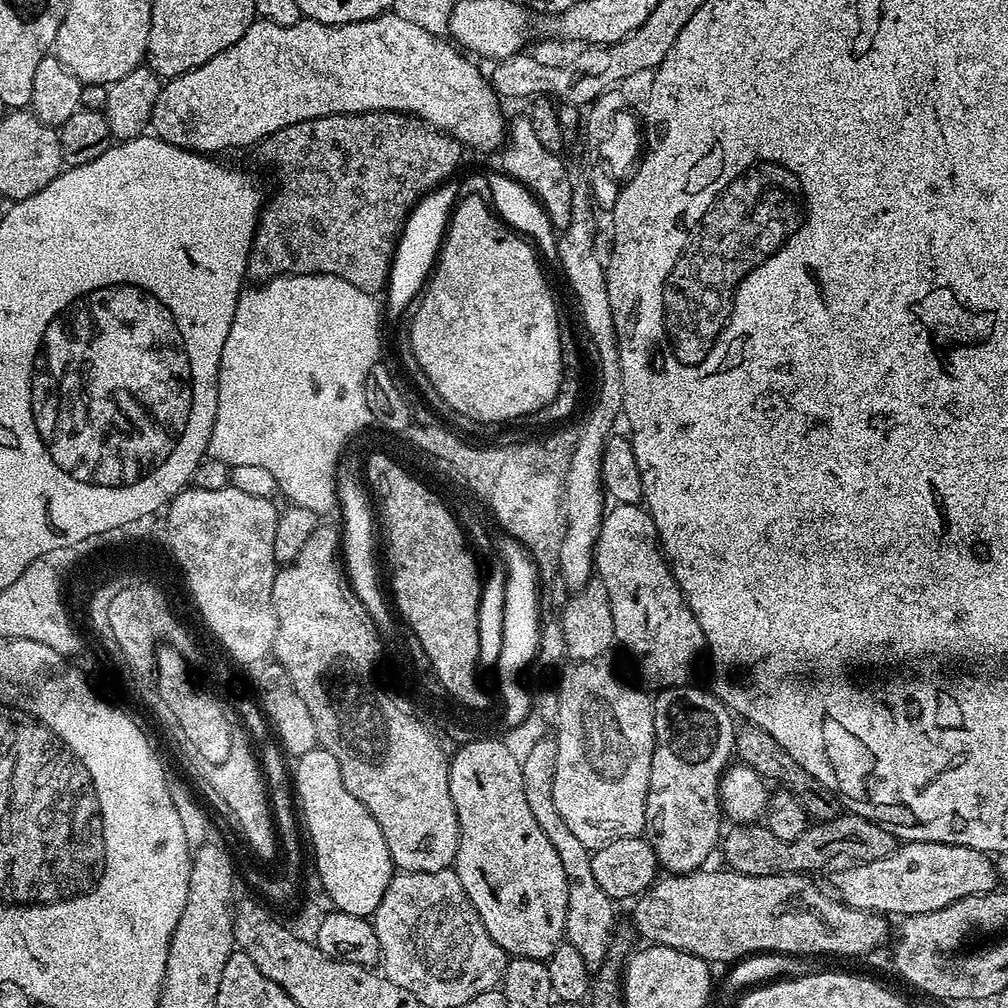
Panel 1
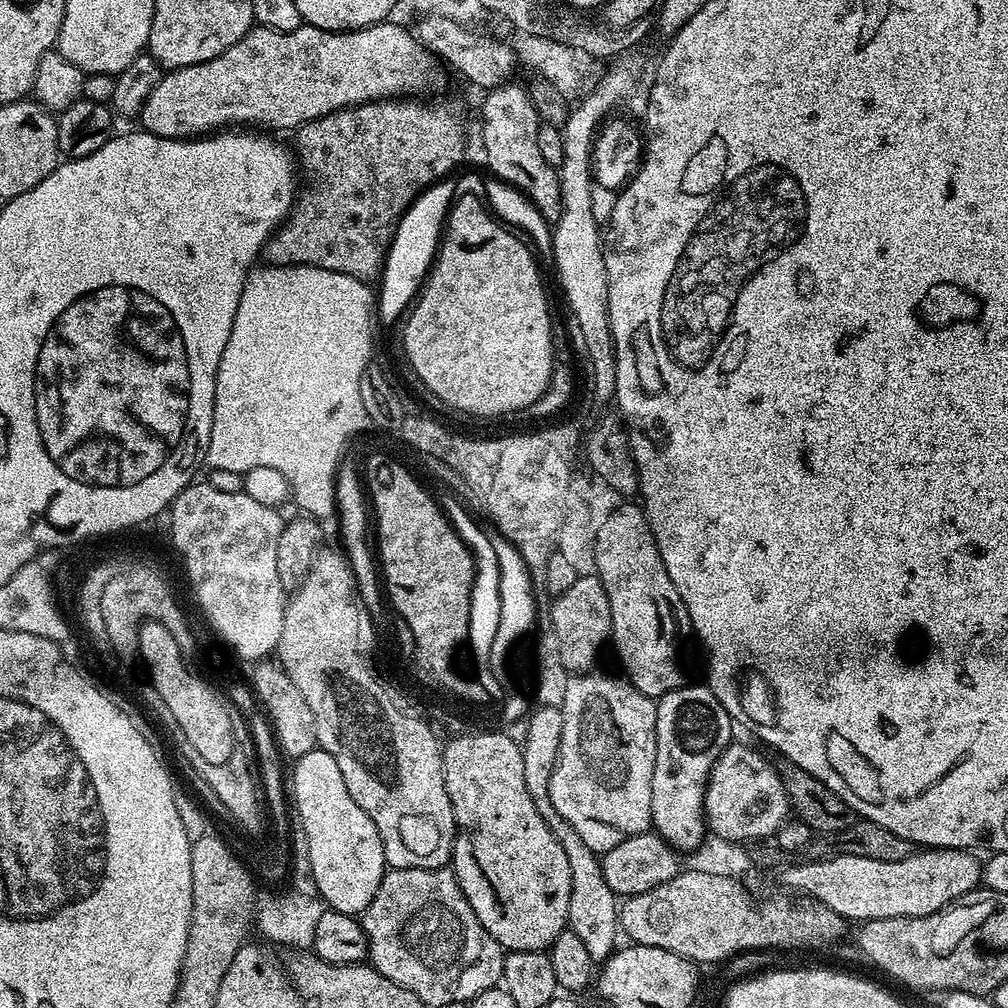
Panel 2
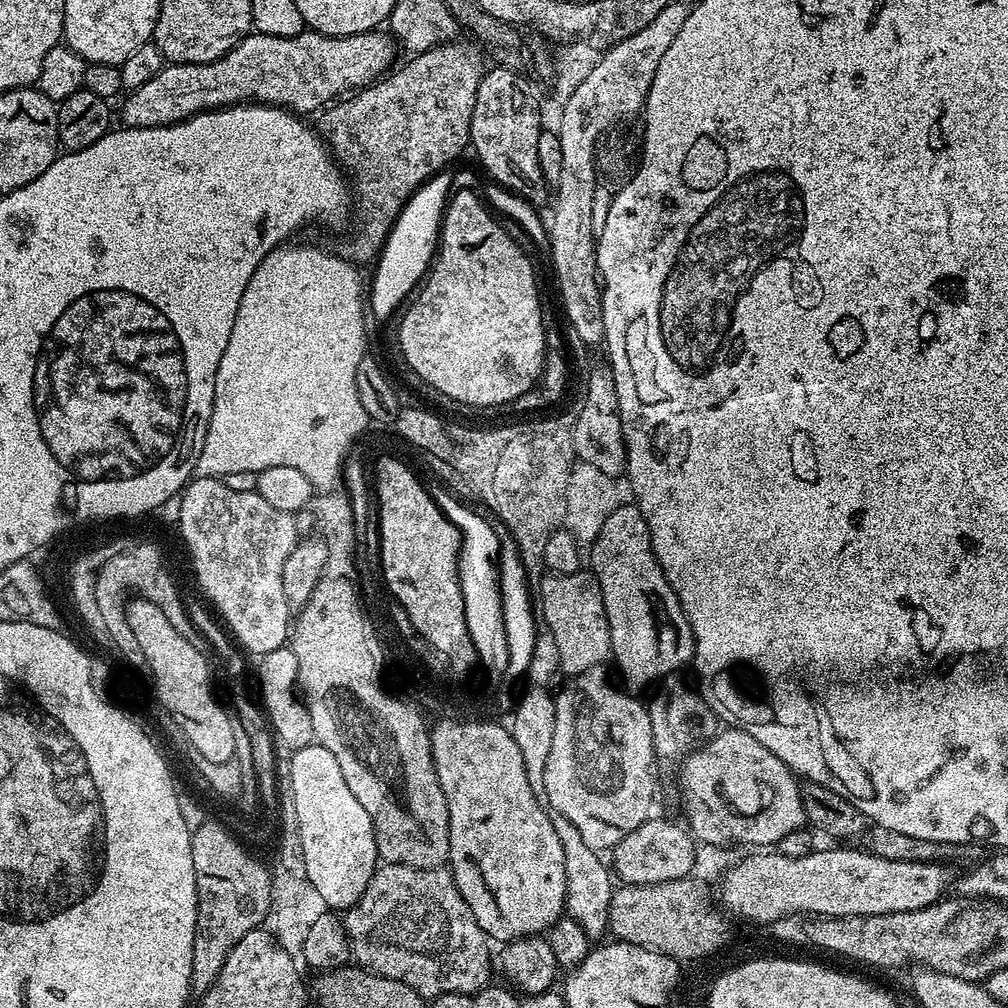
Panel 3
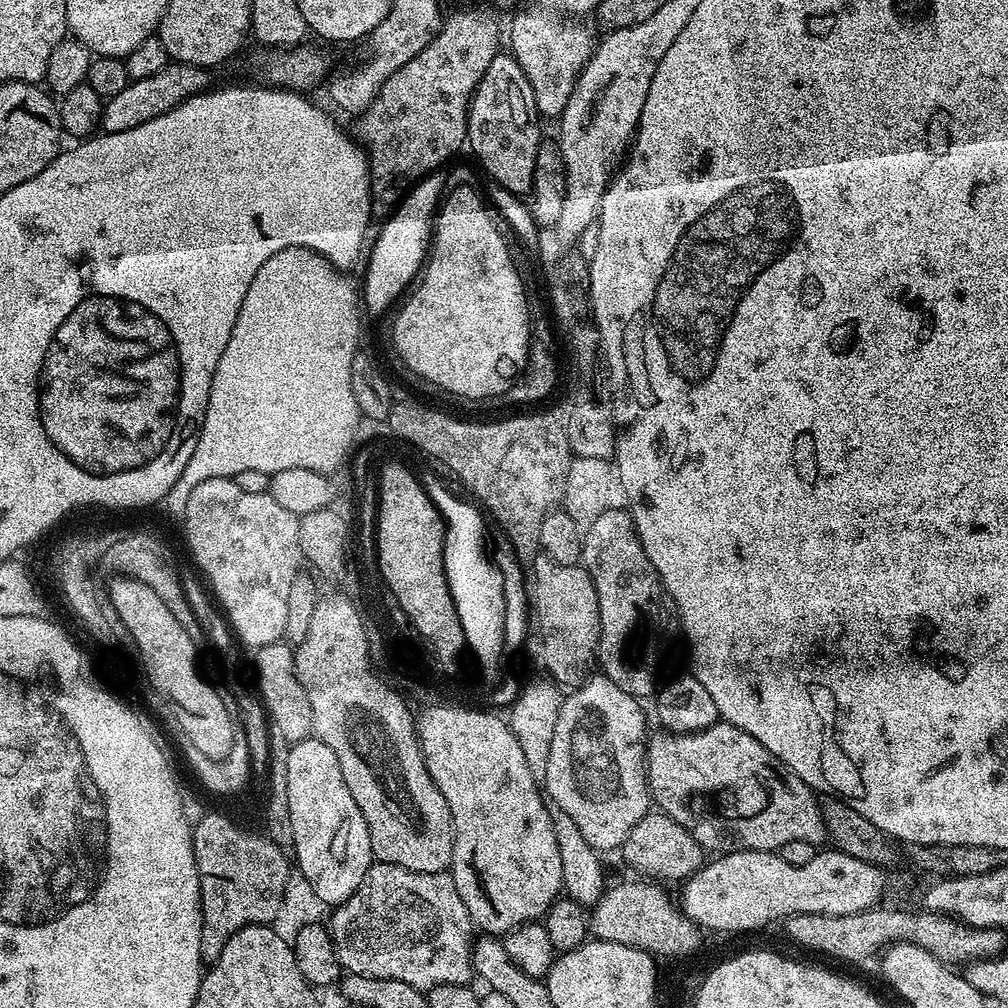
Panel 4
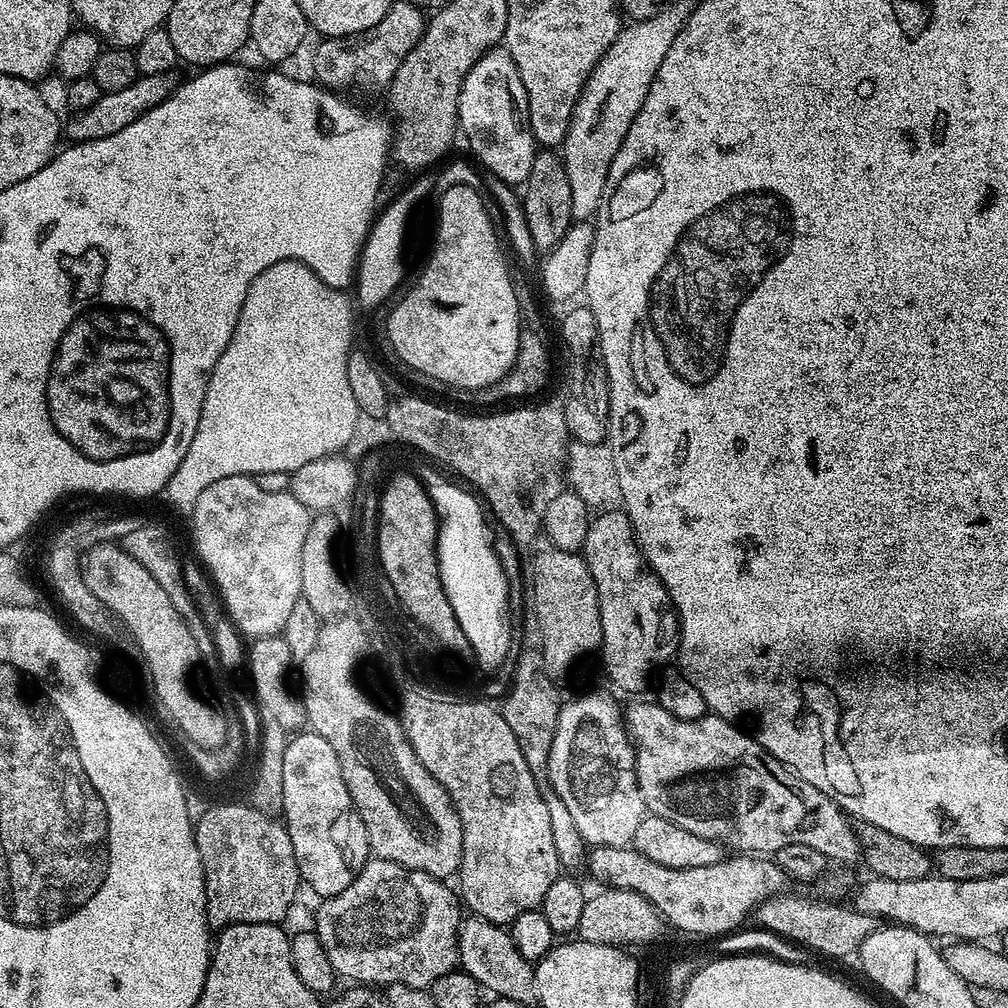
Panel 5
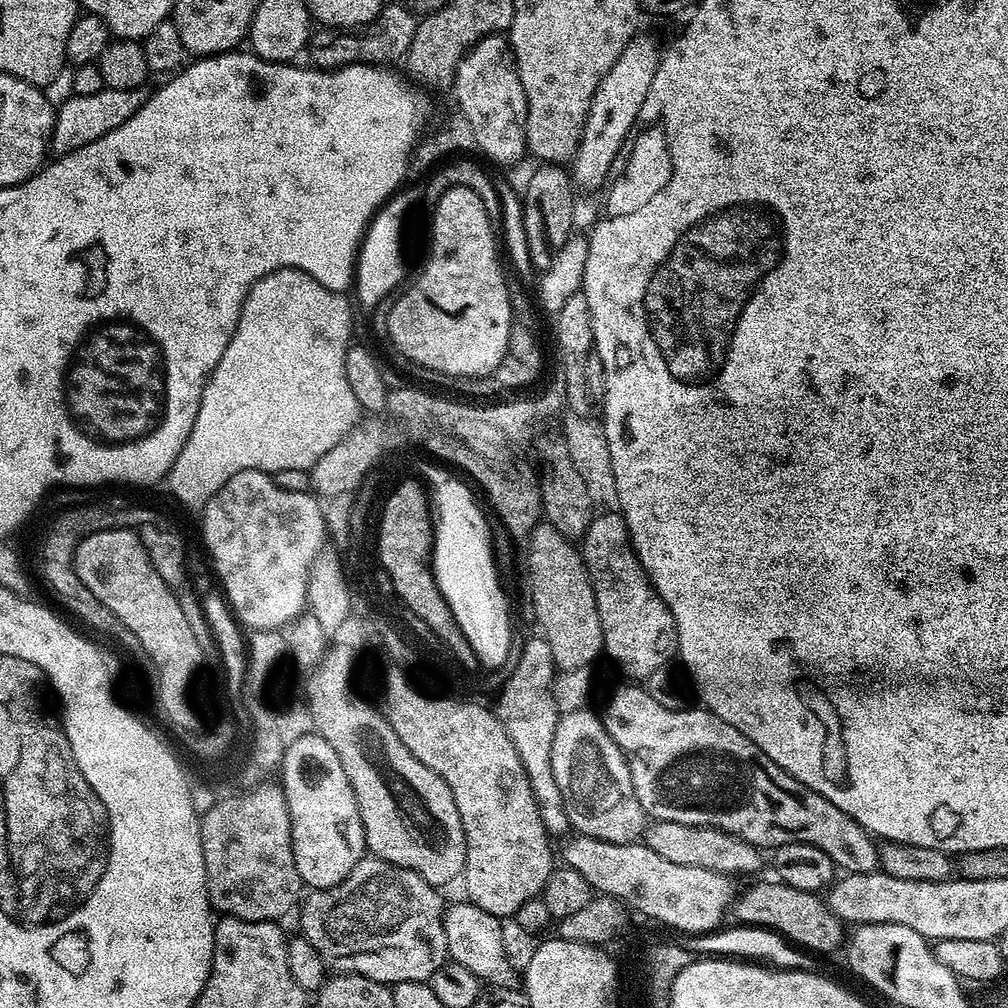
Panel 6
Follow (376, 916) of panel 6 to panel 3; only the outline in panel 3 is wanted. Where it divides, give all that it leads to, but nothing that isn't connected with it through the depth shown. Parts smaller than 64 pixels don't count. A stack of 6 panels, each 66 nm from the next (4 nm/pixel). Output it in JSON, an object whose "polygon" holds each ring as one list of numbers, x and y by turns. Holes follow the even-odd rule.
{"polygon":[[381,863,370,878,370,886,352,908,343,913,351,959,359,967,386,978,404,982,425,998,442,994,475,994,489,983,488,971,494,968,494,952,488,949,490,937,478,926,466,898,458,890,448,866,415,868,405,864]]}

